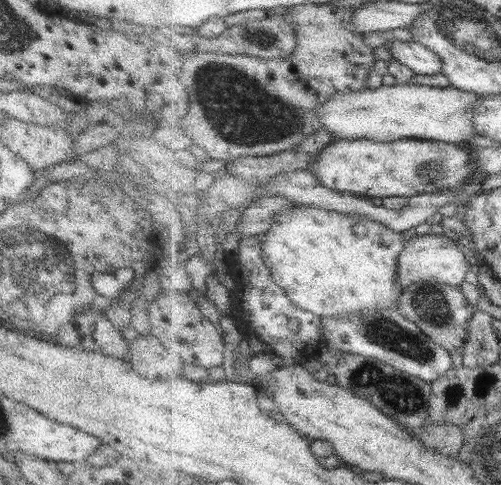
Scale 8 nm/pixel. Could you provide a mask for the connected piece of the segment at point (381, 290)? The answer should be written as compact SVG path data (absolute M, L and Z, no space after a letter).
M301 205L276 213L272 226L264 234L262 248L274 282L286 289L291 301L320 318L332 318L397 307L397 298L403 293L396 283L398 259L406 242L401 233L371 218Z

